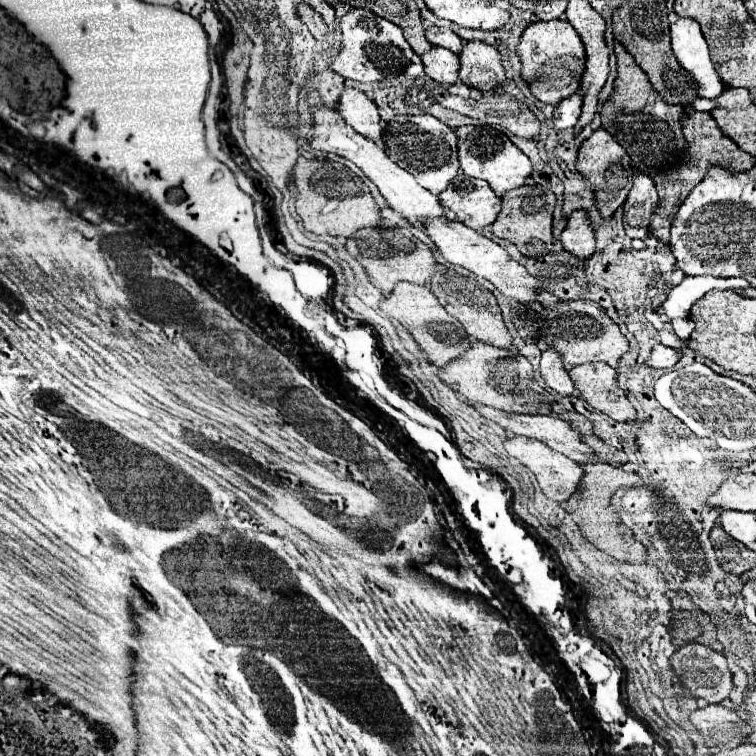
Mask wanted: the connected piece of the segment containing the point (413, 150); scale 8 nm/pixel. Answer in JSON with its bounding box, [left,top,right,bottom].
[384,114,460,196]

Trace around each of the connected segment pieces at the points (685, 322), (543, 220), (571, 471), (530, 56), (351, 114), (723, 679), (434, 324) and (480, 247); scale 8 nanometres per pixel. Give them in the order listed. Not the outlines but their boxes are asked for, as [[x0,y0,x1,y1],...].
[[672,318,695,339],[492,186,556,256],[506,436,584,500],[518,20,586,104],[338,88,382,142],[676,644,734,702],[380,282,472,368],[426,218,544,304]]

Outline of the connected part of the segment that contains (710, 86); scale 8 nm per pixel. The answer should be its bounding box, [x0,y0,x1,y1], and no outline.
[670,18,724,98]

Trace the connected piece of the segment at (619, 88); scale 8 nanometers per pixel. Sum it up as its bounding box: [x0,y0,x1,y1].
[600,46,688,178]

